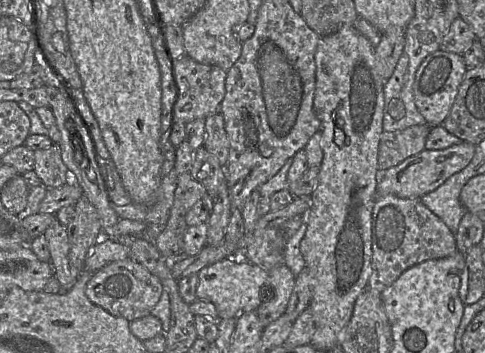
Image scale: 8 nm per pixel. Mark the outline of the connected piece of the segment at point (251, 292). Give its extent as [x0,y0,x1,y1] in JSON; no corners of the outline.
[196,257,272,319]

